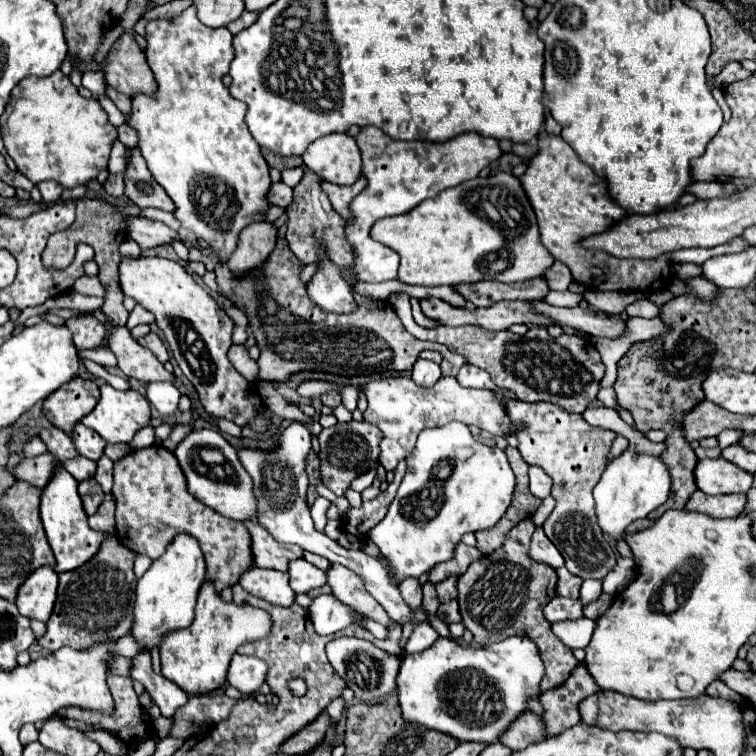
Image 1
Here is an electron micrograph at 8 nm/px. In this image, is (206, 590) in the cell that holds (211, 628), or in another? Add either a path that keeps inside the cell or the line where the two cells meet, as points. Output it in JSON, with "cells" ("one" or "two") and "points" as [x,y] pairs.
{"cells":"one","points":[[208,608]]}

